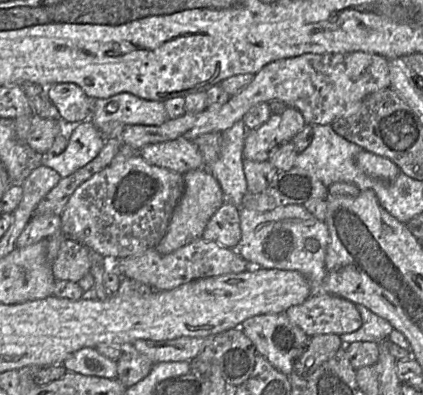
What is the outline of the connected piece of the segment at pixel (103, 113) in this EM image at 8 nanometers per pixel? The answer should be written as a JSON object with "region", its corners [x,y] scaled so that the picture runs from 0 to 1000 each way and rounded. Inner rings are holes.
{"region":[[[300,233],[217,256],[210,304],[234,332],[255,316],[376,319],[400,301],[388,258],[336,251]],[[265,258],[274,261],[277,276],[253,284],[248,271]]]}

